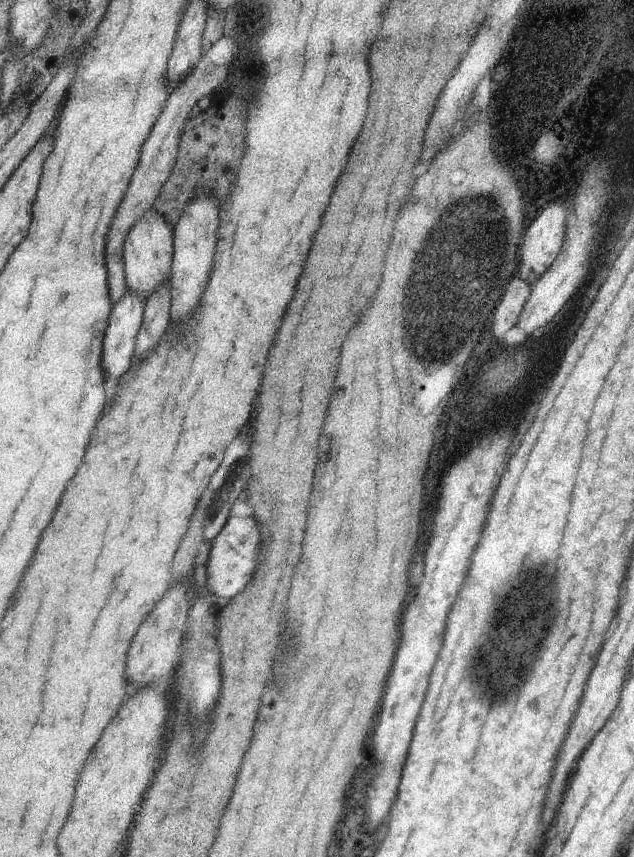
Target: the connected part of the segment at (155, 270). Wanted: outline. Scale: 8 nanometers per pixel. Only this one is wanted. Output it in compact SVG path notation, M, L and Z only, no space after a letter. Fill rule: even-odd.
M154 208L133 228L135 230L129 232L129 238L123 248L126 282L130 290L147 300L149 296L153 296L153 292L157 292L157 288L161 288L161 284L172 282L173 264L176 259L176 233L165 217L161 216L160 212L155 212Z

